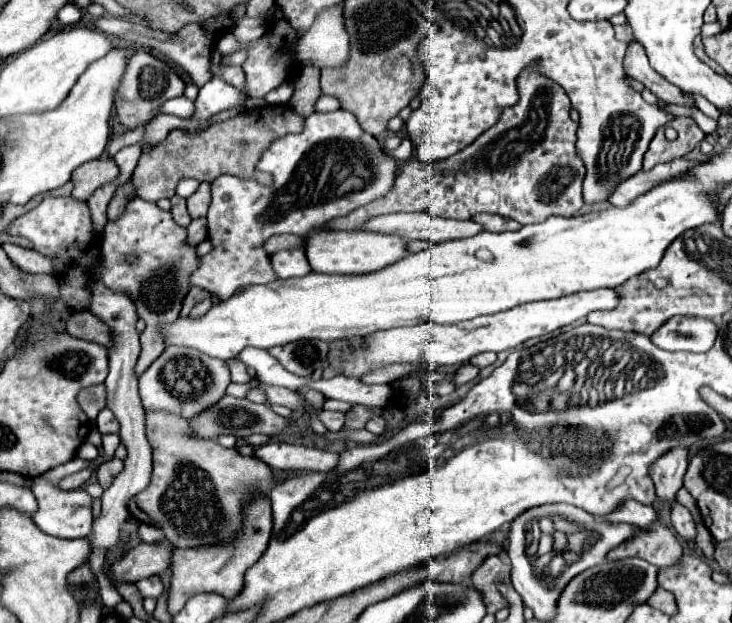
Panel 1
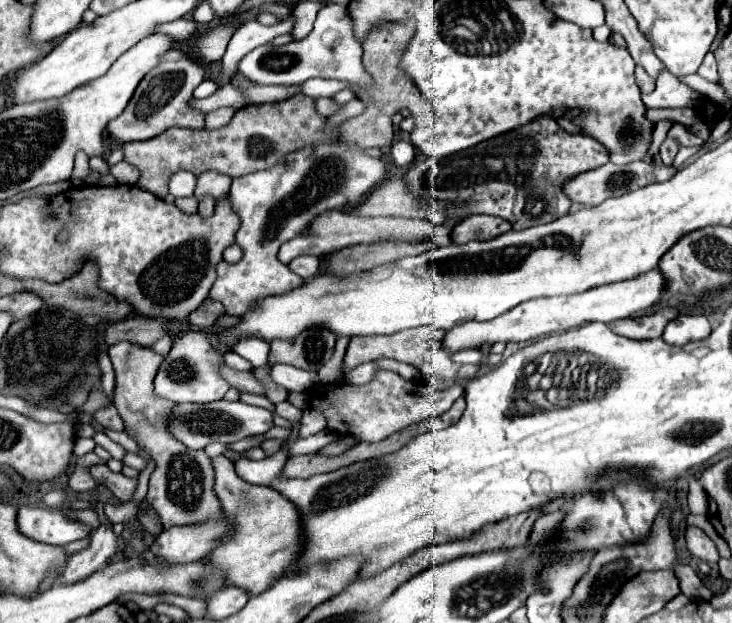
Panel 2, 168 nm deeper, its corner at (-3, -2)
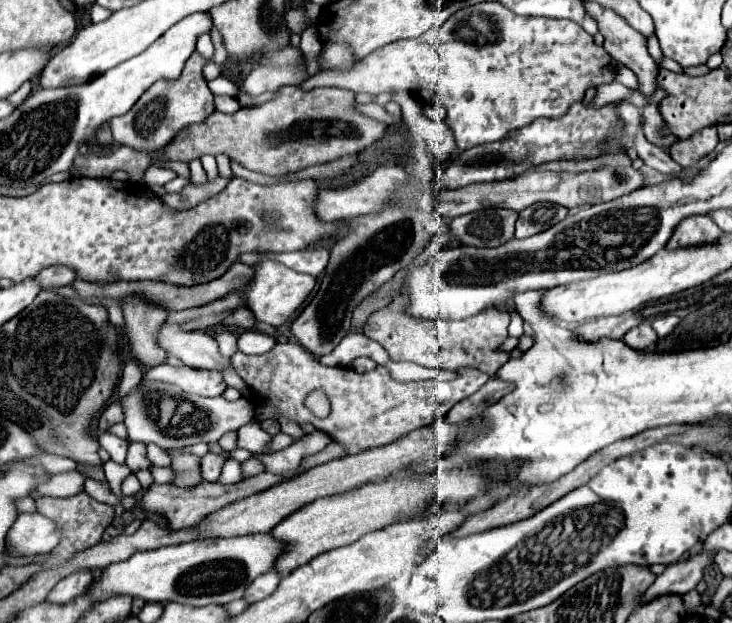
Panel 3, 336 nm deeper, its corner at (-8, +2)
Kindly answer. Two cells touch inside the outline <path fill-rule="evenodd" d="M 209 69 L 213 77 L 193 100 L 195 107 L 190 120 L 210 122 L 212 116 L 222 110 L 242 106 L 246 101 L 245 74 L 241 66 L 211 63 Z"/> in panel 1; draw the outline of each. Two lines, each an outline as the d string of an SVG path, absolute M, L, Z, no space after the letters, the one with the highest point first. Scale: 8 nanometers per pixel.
M211 63L209 69L213 77L223 78L227 84L244 92L245 74L241 66L229 66L224 63Z
M212 77L205 86L199 89L197 98L193 100L193 114L190 120L210 122L212 116L230 108L242 106L246 95L239 88L227 84L223 78Z

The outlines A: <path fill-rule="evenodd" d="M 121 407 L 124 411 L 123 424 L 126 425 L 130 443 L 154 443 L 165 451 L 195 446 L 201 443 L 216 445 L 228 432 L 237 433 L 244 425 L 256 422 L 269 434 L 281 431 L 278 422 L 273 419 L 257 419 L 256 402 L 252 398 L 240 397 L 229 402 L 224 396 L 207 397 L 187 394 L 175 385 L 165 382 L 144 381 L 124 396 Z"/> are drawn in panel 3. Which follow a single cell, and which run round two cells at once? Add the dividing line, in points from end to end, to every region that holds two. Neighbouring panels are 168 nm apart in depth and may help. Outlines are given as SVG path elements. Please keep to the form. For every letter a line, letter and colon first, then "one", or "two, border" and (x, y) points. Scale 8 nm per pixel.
A: one

